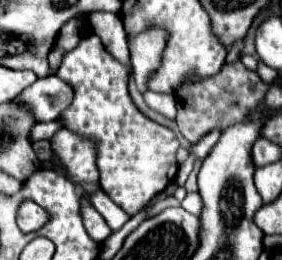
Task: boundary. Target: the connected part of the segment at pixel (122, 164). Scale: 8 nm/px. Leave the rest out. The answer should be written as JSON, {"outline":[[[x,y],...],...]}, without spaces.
{"outline":[[[94,33],[84,35],[80,45],[64,55],[58,77],[68,81],[74,89],[74,101],[60,117],[64,127],[80,131],[80,135],[88,135],[98,141],[98,169],[102,189],[128,215],[136,215],[142,205],[154,195],[162,193],[162,189],[172,183],[178,173],[176,151],[180,143],[174,131],[138,111],[128,93],[128,67],[116,61]]]}

